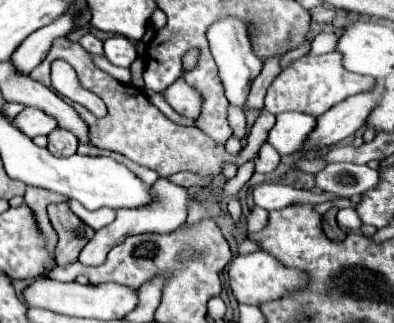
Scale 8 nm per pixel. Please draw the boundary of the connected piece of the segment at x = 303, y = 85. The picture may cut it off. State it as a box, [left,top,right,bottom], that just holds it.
[264,50,376,118]

